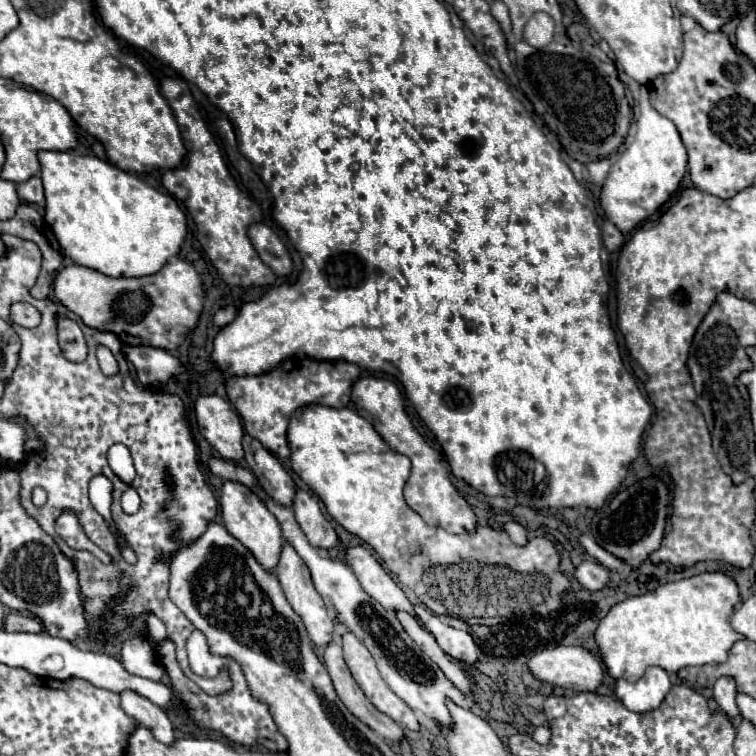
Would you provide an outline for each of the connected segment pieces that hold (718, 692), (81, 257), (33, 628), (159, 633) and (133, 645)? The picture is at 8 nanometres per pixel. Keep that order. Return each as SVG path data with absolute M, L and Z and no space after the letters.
M720 677L712 689L720 711L728 717L736 717L740 711L736 709L736 683L732 681L732 677Z
M40 151L38 161L46 195L44 219L52 227L62 253L74 263L110 277L144 277L158 273L168 257L180 251L186 237L186 215L170 195L156 191L136 175L116 169L112 163L94 155Z
M8 613L8 617L4 619L4 629L6 631L28 631L28 633L40 633L40 623L36 623L30 615L26 613Z
M148 613L146 623L148 623L148 631L150 631L150 641L164 641L166 639L166 625L162 623L162 619L158 619L154 613Z
M130 637L122 643L120 663L132 675L146 677L152 681L160 681L164 677L164 669L156 661L150 641L144 637Z

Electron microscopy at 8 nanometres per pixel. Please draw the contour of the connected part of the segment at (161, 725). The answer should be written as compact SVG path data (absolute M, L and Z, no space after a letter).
M122 691L120 693L120 705L124 709L126 715L130 715L132 719L138 721L138 725L146 727L152 731L152 735L160 741L170 745L174 741L174 731L172 731L172 723L166 715L164 709L160 709L158 705L154 705L152 701L148 701L146 697L138 695L136 691Z

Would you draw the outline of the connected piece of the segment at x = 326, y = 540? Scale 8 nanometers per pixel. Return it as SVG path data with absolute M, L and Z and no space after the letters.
M302 489L296 491L296 499L292 505L298 525L302 527L306 539L316 549L332 549L338 543L338 535L328 519L322 515L320 505Z

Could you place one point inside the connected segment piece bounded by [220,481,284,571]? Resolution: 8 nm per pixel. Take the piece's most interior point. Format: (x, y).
(246, 518)

